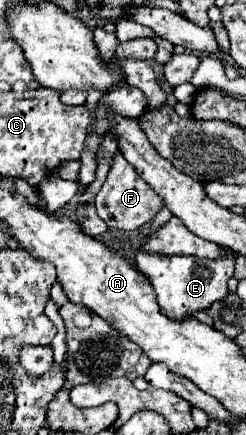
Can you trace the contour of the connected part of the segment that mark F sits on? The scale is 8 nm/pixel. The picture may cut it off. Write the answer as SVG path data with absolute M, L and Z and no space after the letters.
M116 152L112 156L112 164L108 170L108 178L102 184L98 196L96 196L96 210L98 216L116 230L136 230L144 226L148 220L156 216L156 212L164 206L164 200L150 187L136 172L136 168L122 156L122 152Z

